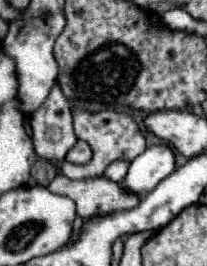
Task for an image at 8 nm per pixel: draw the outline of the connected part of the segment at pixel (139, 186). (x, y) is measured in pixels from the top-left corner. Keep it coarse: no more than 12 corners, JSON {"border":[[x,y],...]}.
{"border":[[152,145],[130,161],[122,187],[142,197],[172,171],[170,147]]}

